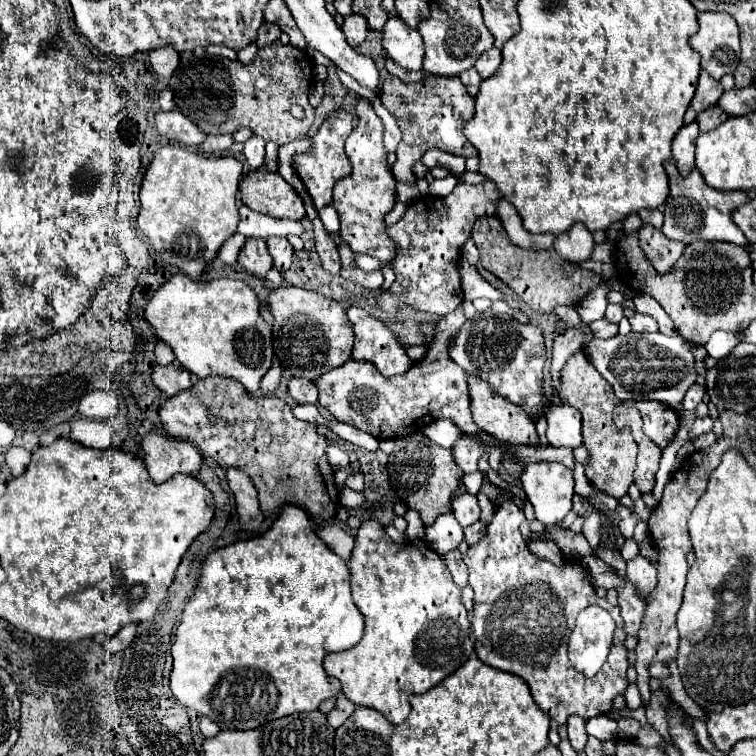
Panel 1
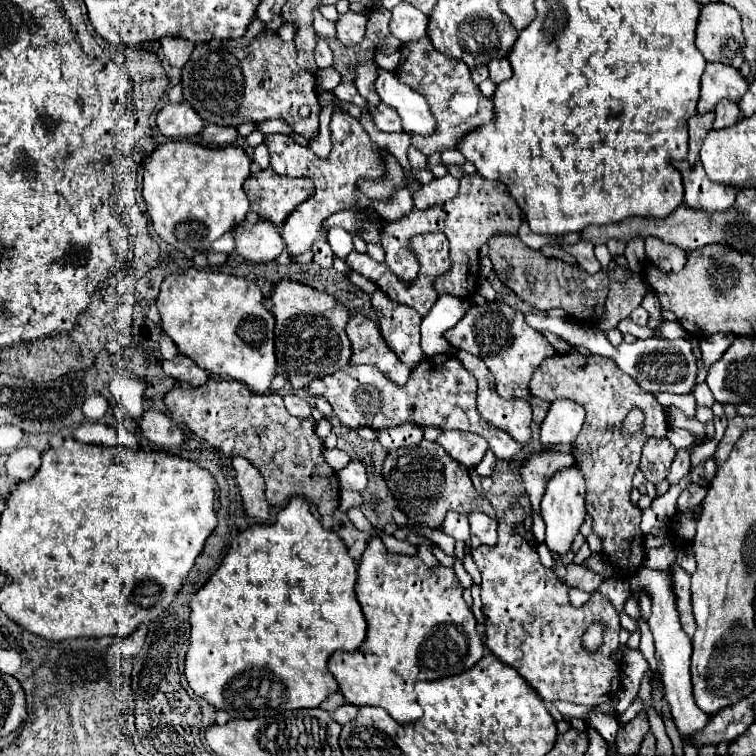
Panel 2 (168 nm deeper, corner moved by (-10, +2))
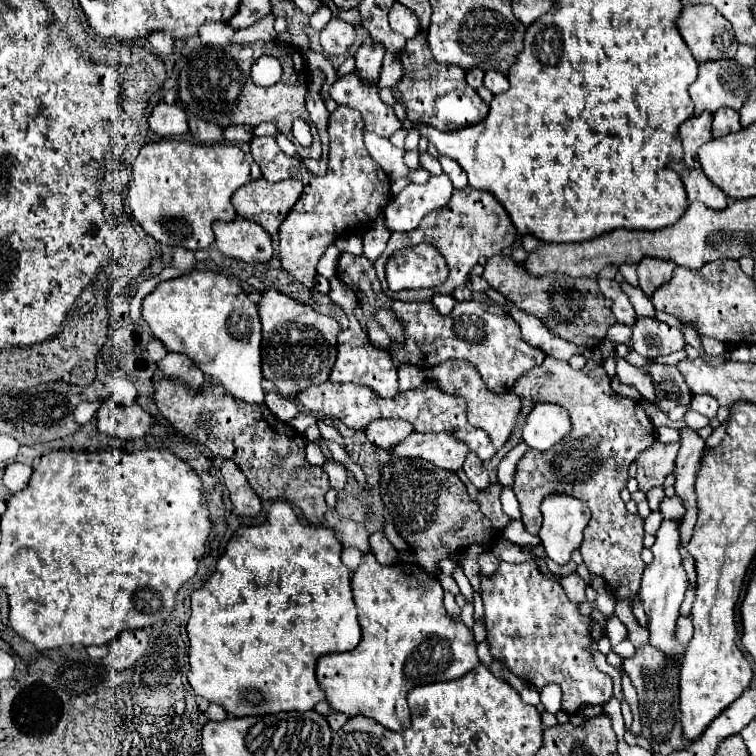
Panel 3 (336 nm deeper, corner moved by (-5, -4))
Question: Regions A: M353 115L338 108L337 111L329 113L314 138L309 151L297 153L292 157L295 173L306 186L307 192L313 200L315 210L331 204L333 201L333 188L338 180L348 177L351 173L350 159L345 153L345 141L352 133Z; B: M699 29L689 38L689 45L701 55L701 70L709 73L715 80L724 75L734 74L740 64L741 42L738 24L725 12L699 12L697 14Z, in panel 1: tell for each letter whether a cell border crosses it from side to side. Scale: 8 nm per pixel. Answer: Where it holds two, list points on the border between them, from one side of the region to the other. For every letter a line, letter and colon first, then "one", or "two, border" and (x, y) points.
A: one
B: one

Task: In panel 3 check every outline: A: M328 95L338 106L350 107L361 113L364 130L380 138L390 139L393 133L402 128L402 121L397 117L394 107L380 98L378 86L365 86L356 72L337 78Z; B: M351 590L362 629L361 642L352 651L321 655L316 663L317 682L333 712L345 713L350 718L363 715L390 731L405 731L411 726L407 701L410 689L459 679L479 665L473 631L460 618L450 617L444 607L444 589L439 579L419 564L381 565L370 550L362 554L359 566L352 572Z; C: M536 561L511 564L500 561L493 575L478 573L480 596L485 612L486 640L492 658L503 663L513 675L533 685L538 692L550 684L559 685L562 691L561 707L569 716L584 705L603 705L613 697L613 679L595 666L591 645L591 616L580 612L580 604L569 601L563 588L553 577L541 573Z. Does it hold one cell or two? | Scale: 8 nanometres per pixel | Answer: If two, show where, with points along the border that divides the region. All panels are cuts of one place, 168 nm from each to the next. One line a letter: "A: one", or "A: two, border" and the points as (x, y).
A: one
B: one
C: one

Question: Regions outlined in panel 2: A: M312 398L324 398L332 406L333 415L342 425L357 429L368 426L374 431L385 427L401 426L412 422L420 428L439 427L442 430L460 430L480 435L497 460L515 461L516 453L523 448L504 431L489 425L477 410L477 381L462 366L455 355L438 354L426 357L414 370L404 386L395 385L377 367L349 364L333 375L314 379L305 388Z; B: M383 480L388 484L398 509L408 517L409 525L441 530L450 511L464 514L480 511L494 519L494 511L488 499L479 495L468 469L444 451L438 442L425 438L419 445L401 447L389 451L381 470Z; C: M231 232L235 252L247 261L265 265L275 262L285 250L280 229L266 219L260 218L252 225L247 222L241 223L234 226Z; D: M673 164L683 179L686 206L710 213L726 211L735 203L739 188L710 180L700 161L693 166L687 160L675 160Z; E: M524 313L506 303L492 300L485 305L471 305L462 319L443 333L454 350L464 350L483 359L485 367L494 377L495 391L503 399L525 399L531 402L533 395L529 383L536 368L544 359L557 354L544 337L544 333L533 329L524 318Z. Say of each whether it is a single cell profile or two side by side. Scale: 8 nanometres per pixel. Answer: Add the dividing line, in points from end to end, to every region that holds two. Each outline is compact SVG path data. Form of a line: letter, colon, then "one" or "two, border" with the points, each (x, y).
A: one
B: one
C: one
D: one
E: one

